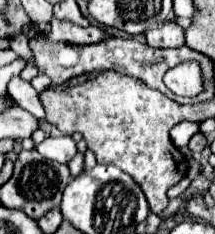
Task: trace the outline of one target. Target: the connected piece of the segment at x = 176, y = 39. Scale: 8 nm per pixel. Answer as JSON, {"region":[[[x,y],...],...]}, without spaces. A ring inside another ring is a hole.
{"region":[[[165,21],[163,27],[145,33],[151,47],[181,47],[185,45],[185,29],[173,21]]]}

